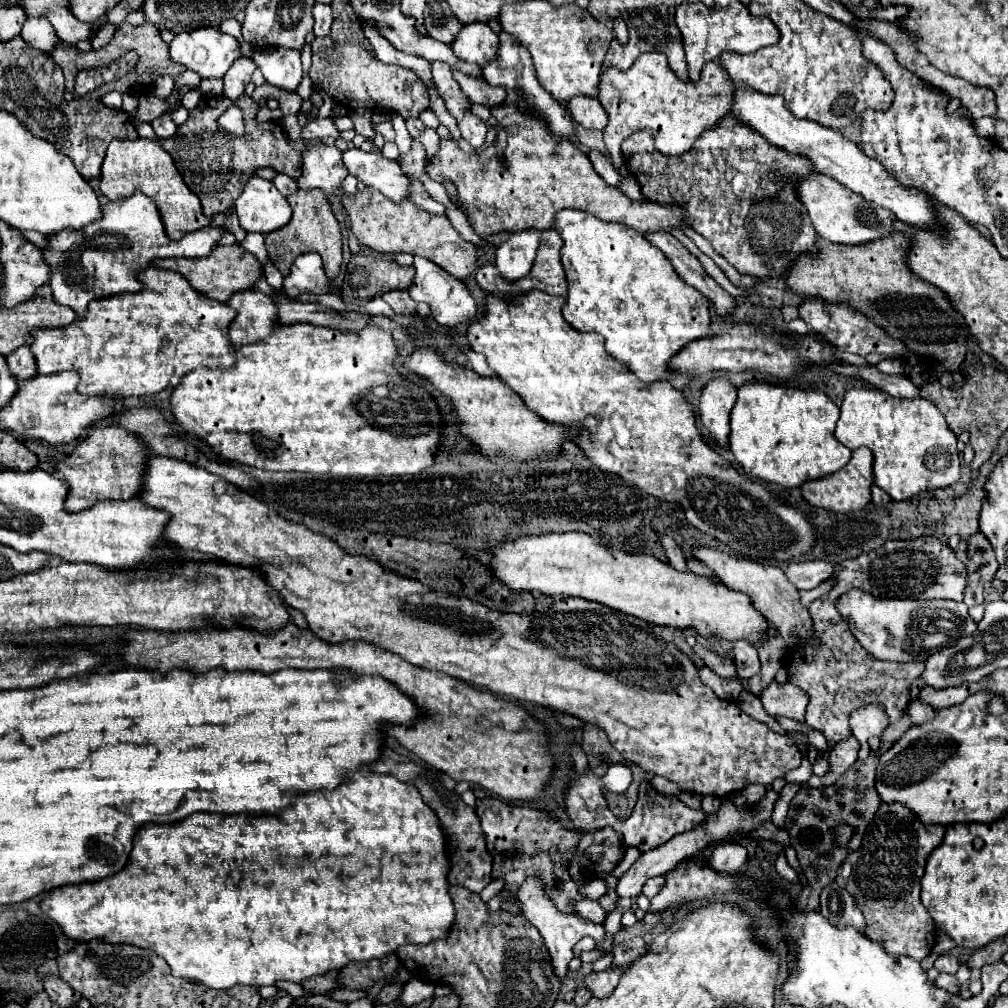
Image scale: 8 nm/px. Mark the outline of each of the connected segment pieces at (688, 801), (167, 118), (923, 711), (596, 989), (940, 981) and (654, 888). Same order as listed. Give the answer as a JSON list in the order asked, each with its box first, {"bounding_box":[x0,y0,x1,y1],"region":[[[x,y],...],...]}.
[{"bounding_box":[678,790,702,810],"region":[[[680,790],[680,792],[678,792],[678,798],[680,798],[688,808],[696,808],[696,810],[700,808],[700,800],[702,800],[702,796],[696,794],[696,792],[688,792],[688,790],[684,792],[684,790]]]},{"bounding_box":[150,114,176,138],"region":[[[162,114],[160,118],[152,120],[150,124],[152,124],[152,128],[154,128],[154,132],[156,132],[158,138],[170,138],[176,132],[176,124],[174,124],[174,120],[172,120],[170,114]]]},{"bounding_box":[908,700,936,724],"region":[[[914,700],[910,706],[908,706],[908,714],[912,718],[912,724],[922,724],[926,720],[932,720],[936,716],[936,710],[932,710],[930,706],[922,704],[920,700]]]},{"bounding_box":[586,968,622,998],"region":[[[608,968],[604,972],[592,972],[586,976],[586,988],[596,996],[596,998],[606,998],[608,994],[612,994],[612,990],[616,988],[618,980],[622,976],[622,968]]]},{"bounding_box":[936,974,960,994],"region":[[[940,974],[936,978],[936,986],[952,992],[952,994],[958,994],[960,992],[960,982],[956,980],[956,976],[950,976],[950,974]]]},{"bounding_box":[642,876,664,898],"region":[[[656,876],[656,878],[650,878],[646,884],[644,884],[644,888],[642,888],[642,894],[646,896],[646,898],[654,898],[660,890],[662,890],[662,886],[664,886],[664,876]]]}]

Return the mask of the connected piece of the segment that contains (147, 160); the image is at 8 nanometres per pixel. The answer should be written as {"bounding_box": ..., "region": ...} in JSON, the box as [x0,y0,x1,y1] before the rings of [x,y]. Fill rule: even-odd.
{"bounding_box":[100,140,210,240],"region":[[[112,140],[106,158],[102,164],[102,176],[100,176],[100,192],[108,200],[118,200],[118,198],[128,198],[136,190],[144,192],[150,196],[164,220],[166,234],[172,240],[180,240],[184,234],[200,230],[210,224],[210,220],[202,214],[200,200],[190,192],[190,188],[184,184],[180,172],[176,170],[170,154],[158,144],[158,140]]]}

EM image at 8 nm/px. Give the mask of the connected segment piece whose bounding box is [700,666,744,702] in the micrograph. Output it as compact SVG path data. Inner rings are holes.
M700 668L700 678L706 686L710 686L718 698L722 700L728 700L728 702L734 702L738 700L740 692L744 690L740 678L722 678L718 674L714 674L710 668Z

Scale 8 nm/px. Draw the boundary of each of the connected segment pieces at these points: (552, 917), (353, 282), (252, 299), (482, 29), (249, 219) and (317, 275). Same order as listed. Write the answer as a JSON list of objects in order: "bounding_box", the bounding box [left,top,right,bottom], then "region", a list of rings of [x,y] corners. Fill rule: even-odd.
[{"bounding_box":[516,878,604,980],"region":[[[528,878],[524,880],[524,884],[518,888],[516,892],[516,900],[520,900],[520,912],[528,918],[528,922],[532,926],[538,928],[538,932],[542,934],[544,942],[546,942],[546,948],[552,956],[552,964],[554,964],[554,970],[556,970],[556,976],[560,980],[566,978],[568,974],[568,962],[574,958],[574,944],[580,940],[589,936],[593,938],[597,943],[604,940],[604,926],[602,924],[594,924],[590,920],[584,920],[580,916],[570,916],[570,914],[564,914],[560,912],[554,904],[552,904],[552,898],[548,896],[548,890],[544,888],[544,884]]]},{"bounding_box":[340,254,414,304],"region":[[[356,254],[346,266],[340,296],[348,304],[372,300],[374,296],[390,290],[410,288],[412,276],[414,268],[410,266],[400,266],[394,260]]]},{"bounding_box":[228,290,280,344],"region":[[[248,290],[234,294],[234,298],[228,300],[228,306],[238,312],[236,320],[230,324],[230,338],[236,344],[266,340],[272,334],[272,328],[280,324],[276,320],[276,304],[262,292]]]},{"bounding_box":[452,24,498,68],"region":[[[468,24],[456,34],[452,52],[466,62],[478,64],[480,68],[490,60],[496,60],[498,34],[488,24]]]},{"bounding_box":[234,176,292,234],"region":[[[252,176],[248,180],[244,192],[234,204],[234,210],[246,232],[260,234],[274,232],[286,226],[292,218],[292,208],[286,196],[280,196],[276,186],[260,176]]]},{"bounding_box":[284,254,328,296],"region":[[[302,254],[294,260],[290,274],[284,278],[284,288],[288,296],[298,296],[302,292],[324,294],[328,290],[328,278],[322,268],[318,254]]]}]

